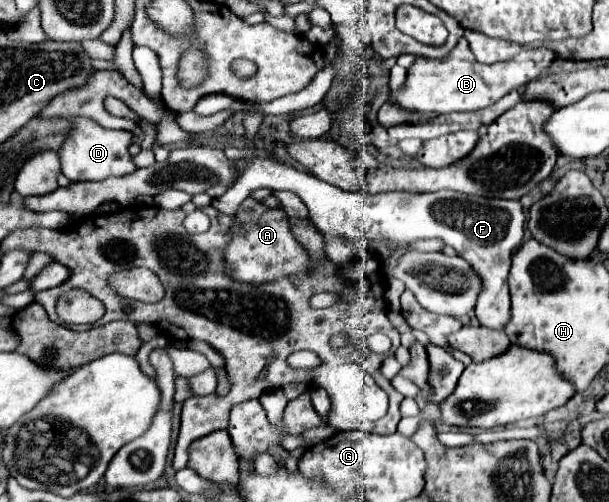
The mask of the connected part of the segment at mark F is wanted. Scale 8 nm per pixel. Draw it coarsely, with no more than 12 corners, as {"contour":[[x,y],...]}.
{"contour":[[248,156],[213,207],[291,191],[325,237],[387,259],[441,239],[481,279],[483,327],[509,321],[521,201],[457,191],[347,193]]}

